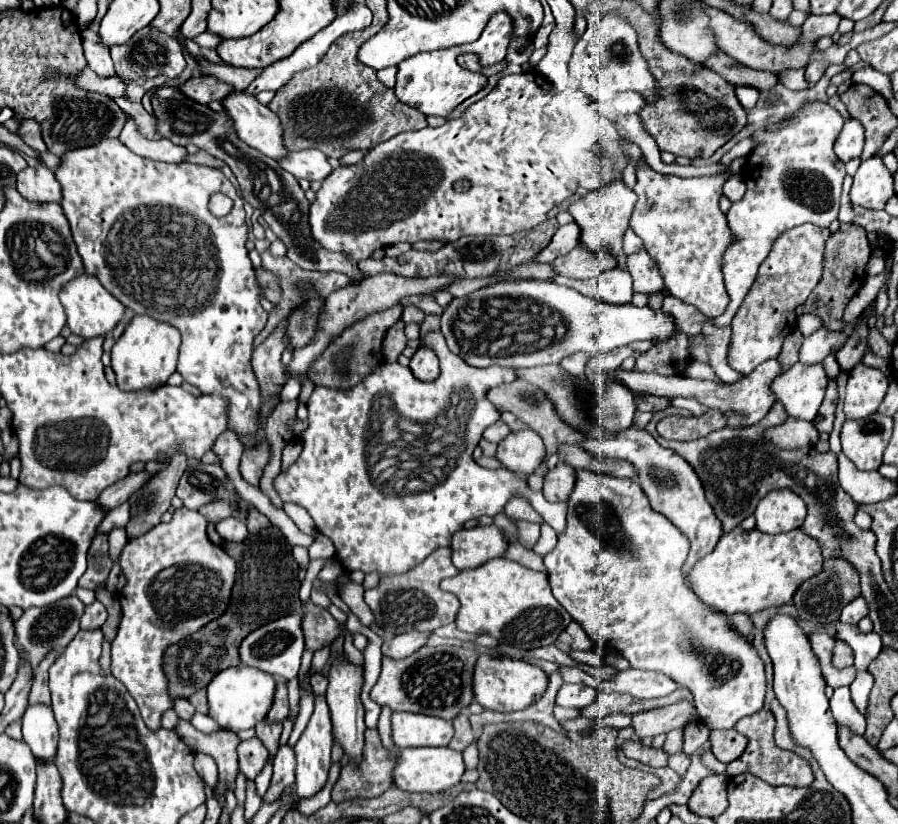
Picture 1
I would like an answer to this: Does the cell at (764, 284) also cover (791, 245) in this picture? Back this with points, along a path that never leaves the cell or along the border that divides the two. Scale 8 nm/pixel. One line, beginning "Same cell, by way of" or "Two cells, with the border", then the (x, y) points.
Same cell, by way of (784, 279)

